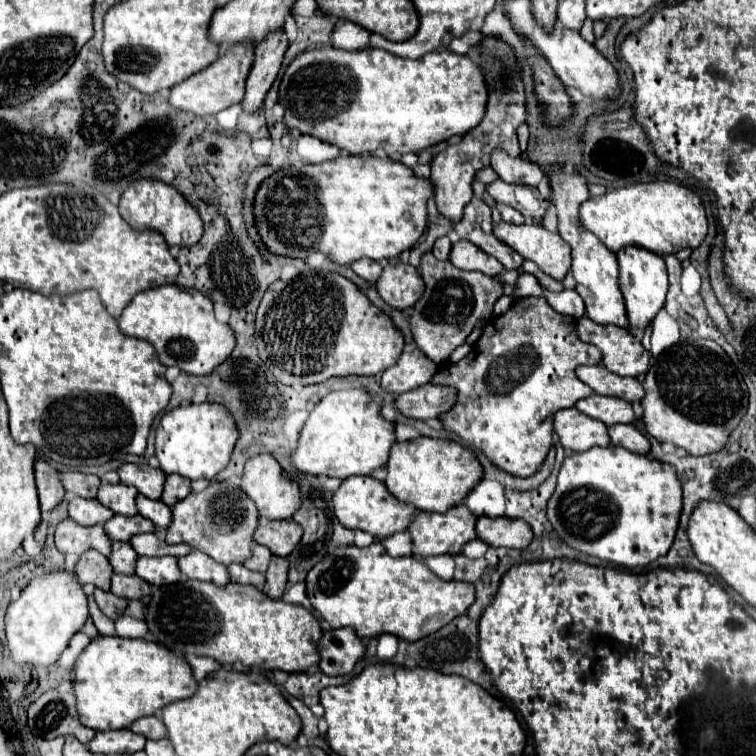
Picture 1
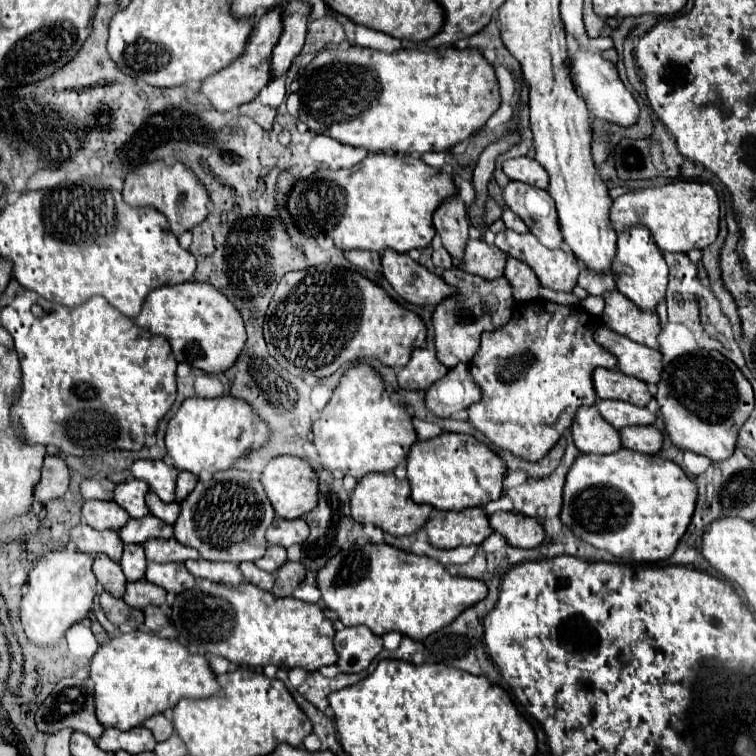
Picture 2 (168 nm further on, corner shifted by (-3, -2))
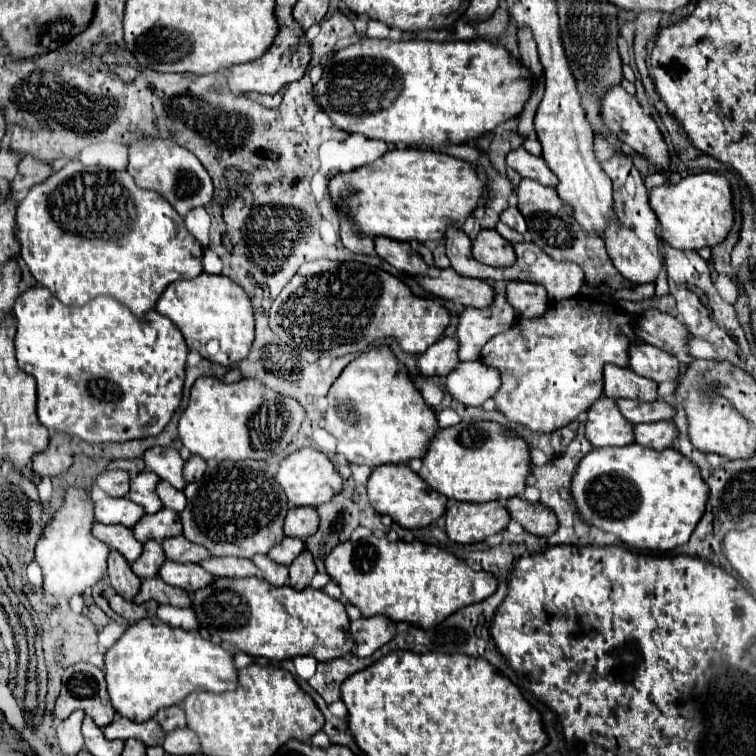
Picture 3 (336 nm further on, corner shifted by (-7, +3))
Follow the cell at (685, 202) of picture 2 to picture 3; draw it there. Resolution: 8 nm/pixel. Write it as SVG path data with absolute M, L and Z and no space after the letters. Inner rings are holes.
M710 172L686 176L678 184L652 188L650 206L662 224L662 240L680 250L700 250L704 246L716 246L726 240L734 224L730 182L724 176Z

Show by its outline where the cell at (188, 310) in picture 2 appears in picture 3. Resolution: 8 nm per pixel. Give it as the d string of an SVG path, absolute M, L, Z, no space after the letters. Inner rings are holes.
M200 274L194 280L172 282L160 296L156 310L178 324L190 350L216 364L236 366L250 354L254 342L252 302L246 290L226 276Z

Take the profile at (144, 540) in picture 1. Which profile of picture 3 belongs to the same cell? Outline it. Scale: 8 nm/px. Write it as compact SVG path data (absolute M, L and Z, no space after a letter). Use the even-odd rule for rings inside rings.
M174 536L174 538L166 538L162 542L166 558L174 560L174 562L202 562L206 558L210 558L212 554L198 544L188 542L184 536Z

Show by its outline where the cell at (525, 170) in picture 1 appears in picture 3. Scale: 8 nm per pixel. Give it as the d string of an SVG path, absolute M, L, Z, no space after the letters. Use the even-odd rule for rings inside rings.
M518 148L518 150L512 150L506 158L508 166L514 168L522 178L530 178L530 180L536 180L544 186L556 186L558 184L558 178L556 174L548 168L548 164L544 162L544 158L540 156L532 156L528 150L524 148Z

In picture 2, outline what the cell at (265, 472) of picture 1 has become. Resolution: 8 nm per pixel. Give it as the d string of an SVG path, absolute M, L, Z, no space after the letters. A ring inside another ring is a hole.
M282 455L282 457L270 459L270 463L264 467L260 475L260 483L264 485L266 497L270 499L276 517L296 519L296 517L304 517L312 507L316 507L316 487L318 487L316 473L306 461L298 457Z

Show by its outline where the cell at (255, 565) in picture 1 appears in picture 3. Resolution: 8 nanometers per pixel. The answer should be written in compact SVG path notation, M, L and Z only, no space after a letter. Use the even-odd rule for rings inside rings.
M284 538L278 546L274 546L274 548L268 552L268 556L270 556L274 562L278 562L278 564L290 566L292 560L294 560L304 548L306 548L304 540L300 540L300 538Z

